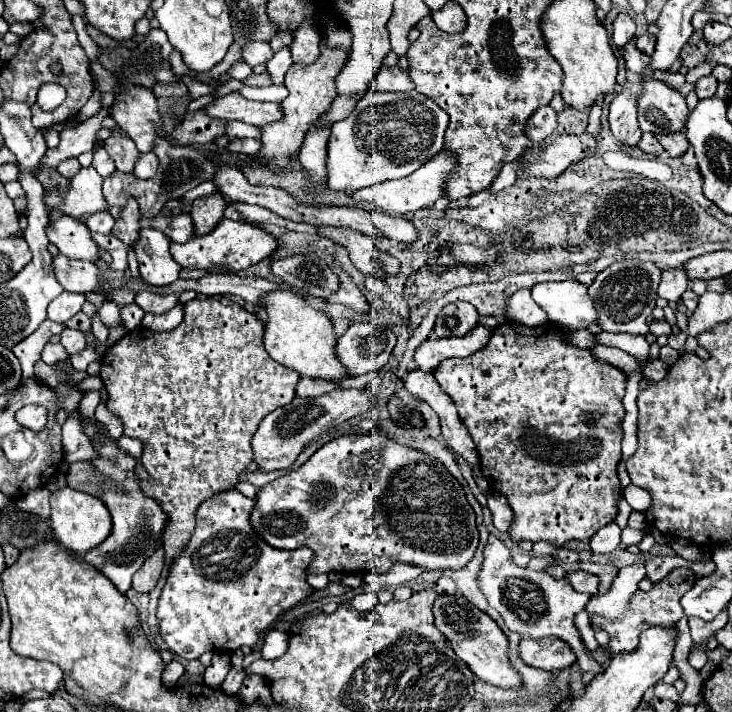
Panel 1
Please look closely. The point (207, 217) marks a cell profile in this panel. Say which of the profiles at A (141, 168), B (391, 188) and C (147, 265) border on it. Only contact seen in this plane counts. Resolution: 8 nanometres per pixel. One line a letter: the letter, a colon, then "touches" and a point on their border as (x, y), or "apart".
A: apart
B: apart
C: apart

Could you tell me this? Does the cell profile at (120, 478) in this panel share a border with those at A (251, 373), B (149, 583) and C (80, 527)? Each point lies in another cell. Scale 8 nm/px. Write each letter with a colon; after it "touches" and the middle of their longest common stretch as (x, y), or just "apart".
A: touches (160, 506)
B: touches (143, 562)
C: touches (110, 529)

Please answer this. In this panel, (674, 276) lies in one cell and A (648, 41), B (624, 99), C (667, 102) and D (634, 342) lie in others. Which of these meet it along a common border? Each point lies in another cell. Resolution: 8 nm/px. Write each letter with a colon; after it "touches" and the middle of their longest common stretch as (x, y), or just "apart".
A: apart
B: apart
C: apart
D: apart

